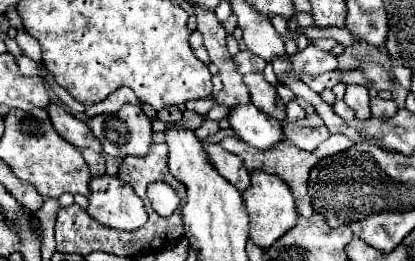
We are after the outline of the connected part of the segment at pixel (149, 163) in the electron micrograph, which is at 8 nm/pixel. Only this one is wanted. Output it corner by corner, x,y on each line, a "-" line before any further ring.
165,143
153,145
147,157
125,157
119,167
119,177
121,181
133,187
133,191
143,199
143,203
145,203
147,185
151,181
163,181
179,193
181,197
179,209
185,205
185,187
167,169
167,145

